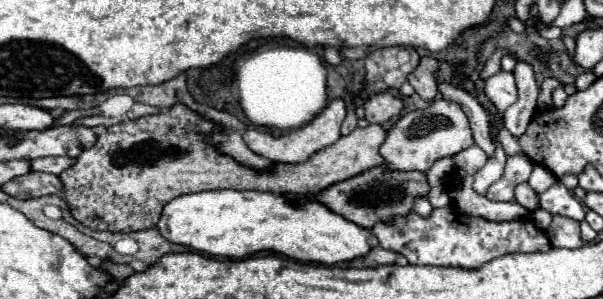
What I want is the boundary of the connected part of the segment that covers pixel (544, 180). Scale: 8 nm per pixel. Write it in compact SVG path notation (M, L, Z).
M536 165L534 171L532 171L532 175L530 175L530 179L528 179L528 185L530 185L536 193L542 193L542 191L546 191L554 181L556 181L556 177L554 177L544 165Z

